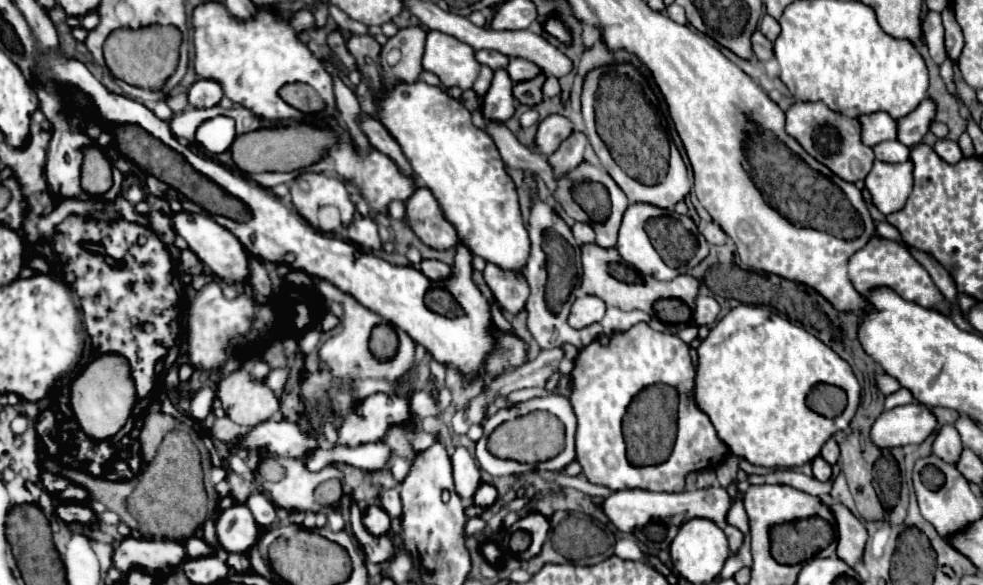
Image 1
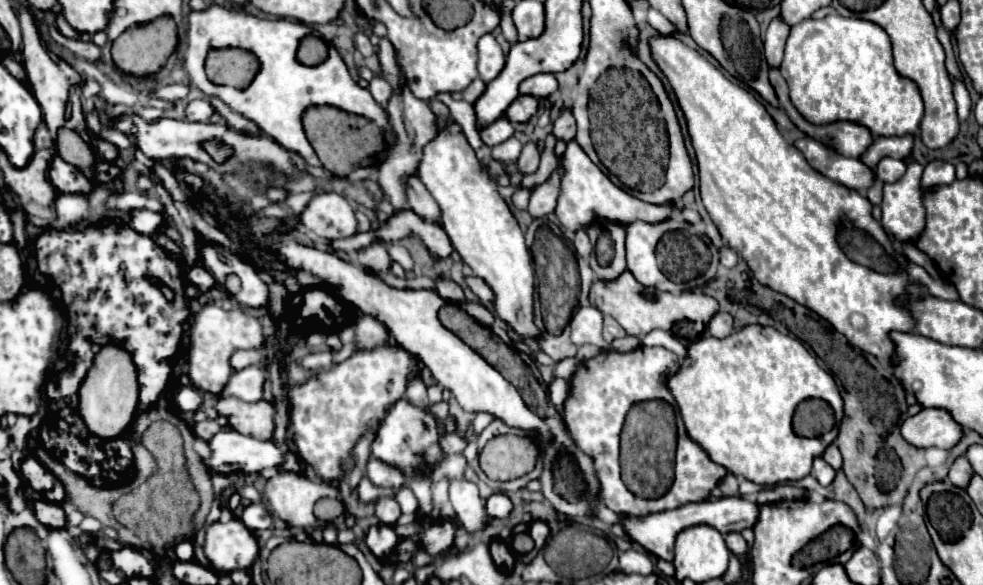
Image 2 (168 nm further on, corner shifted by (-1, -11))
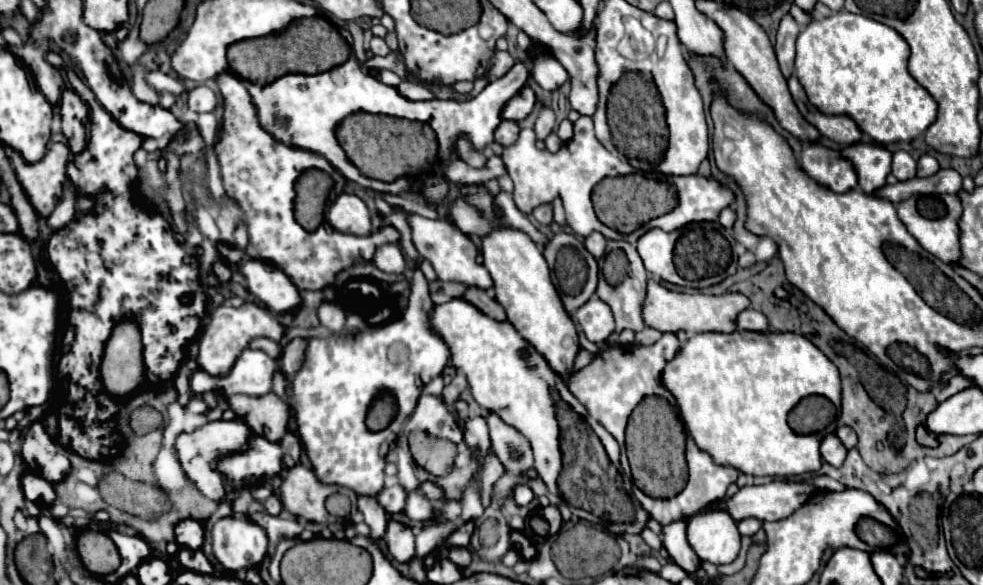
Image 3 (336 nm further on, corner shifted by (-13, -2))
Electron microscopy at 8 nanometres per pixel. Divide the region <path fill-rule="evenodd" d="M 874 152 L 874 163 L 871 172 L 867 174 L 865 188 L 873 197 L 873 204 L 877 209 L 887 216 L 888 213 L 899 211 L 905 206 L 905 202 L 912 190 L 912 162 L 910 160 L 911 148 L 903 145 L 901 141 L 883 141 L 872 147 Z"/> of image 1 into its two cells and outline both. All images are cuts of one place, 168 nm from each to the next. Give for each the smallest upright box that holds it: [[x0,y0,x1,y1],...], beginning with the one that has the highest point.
[[872,141,911,163],[864,160,912,216]]

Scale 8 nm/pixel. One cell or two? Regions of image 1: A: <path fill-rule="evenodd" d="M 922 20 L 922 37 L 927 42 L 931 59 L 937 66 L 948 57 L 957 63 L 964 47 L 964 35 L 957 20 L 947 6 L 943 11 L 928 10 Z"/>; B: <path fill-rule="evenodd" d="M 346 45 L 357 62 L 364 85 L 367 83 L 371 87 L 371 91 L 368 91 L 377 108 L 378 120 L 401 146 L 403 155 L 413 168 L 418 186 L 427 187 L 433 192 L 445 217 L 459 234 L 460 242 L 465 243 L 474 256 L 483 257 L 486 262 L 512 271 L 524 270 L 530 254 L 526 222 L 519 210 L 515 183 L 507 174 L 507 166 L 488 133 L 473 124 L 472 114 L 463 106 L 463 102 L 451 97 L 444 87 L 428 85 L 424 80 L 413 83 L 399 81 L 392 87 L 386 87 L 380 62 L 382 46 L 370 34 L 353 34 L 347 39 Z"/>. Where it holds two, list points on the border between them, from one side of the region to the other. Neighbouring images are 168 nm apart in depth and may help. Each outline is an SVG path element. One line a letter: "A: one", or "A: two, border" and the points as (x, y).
A: two, border (940, 11), (944, 27), (944, 50), (946, 56)
B: one

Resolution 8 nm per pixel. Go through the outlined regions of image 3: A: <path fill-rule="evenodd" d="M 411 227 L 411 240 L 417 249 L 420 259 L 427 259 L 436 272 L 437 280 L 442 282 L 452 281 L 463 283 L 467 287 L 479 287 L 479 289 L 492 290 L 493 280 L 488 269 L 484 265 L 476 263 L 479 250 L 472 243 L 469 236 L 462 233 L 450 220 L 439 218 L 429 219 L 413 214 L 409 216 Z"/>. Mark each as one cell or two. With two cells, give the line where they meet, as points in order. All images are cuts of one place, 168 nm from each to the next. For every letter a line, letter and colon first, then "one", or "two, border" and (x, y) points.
A: one

